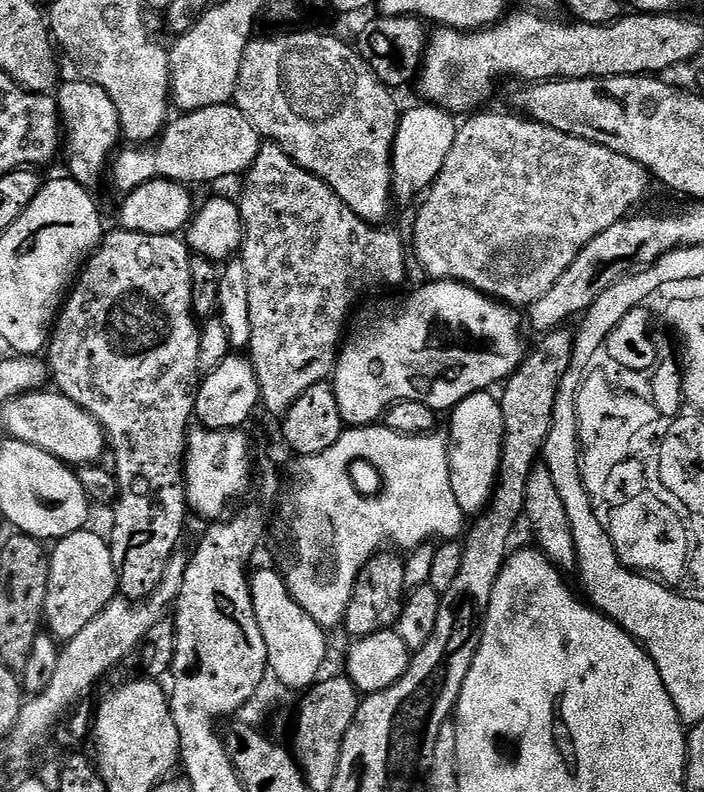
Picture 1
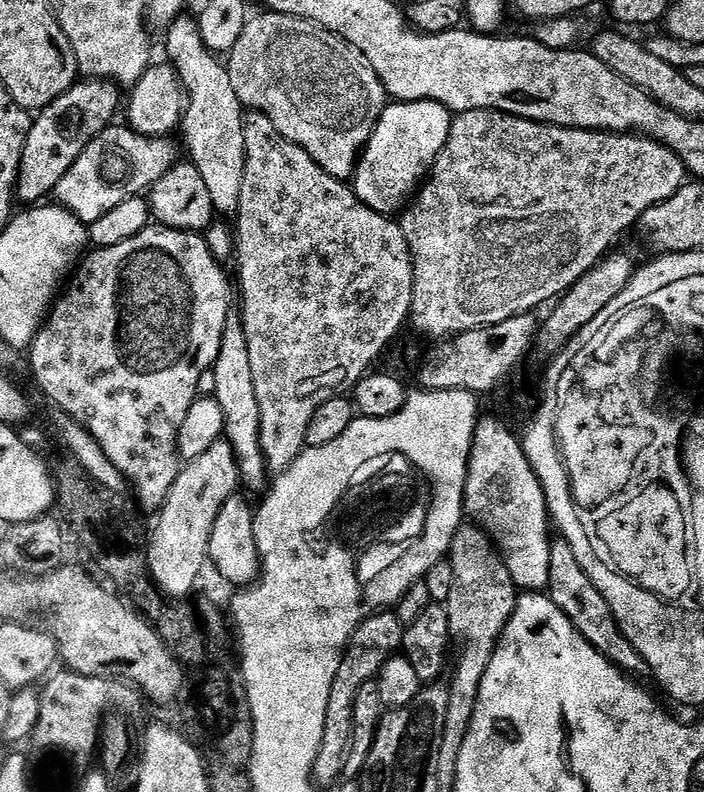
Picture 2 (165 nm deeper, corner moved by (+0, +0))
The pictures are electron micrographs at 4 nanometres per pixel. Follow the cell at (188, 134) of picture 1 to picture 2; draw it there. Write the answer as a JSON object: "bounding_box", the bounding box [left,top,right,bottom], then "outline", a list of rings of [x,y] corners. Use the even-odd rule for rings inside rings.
{"bounding_box":[54,126,178,226],"outline":[[[127,126],[116,127],[105,128],[102,134],[98,134],[88,143],[74,166],[70,166],[70,170],[64,175],[62,182],[58,182],[54,193],[55,203],[68,212],[73,212],[86,226],[91,226],[95,220],[102,218],[102,214],[114,210],[114,206],[118,206],[128,197],[147,193],[158,178],[162,178],[162,174],[169,172],[178,162],[176,148],[171,144],[171,139],[163,136],[143,136]]]}

